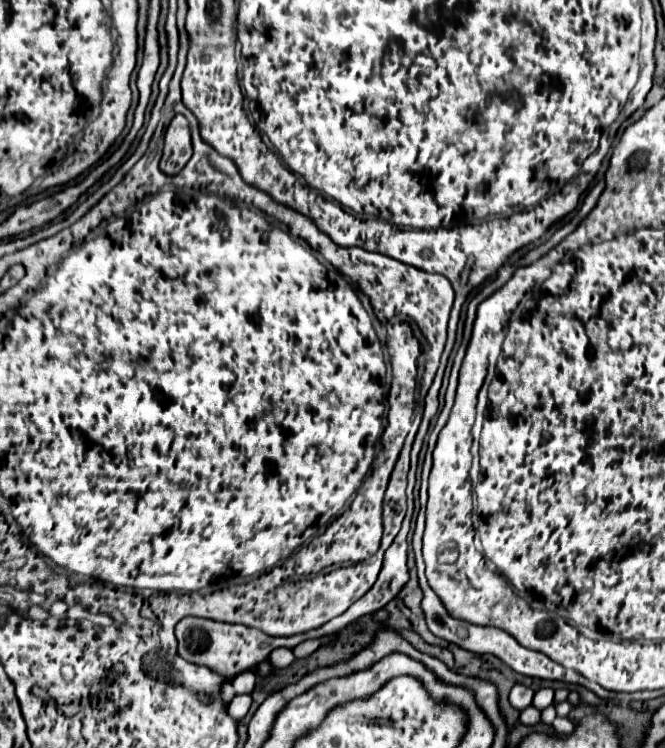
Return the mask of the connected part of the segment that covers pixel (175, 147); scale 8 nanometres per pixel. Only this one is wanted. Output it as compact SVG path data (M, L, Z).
M174 116L166 130L166 144L164 154L160 160L160 170L168 176L178 174L188 160L192 158L192 144L190 144L190 130L184 116Z

